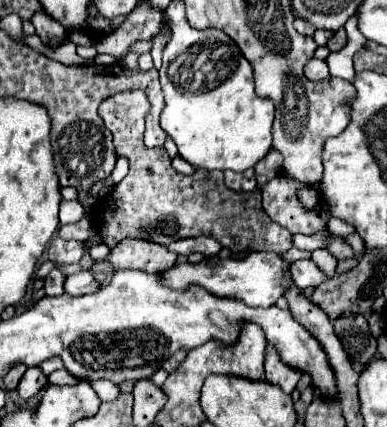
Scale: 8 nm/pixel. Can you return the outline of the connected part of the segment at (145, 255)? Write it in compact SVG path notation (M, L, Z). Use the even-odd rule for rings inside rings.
M125 238L111 250L107 260L113 264L113 270L131 268L143 272L161 272L177 262L177 254L151 240Z

